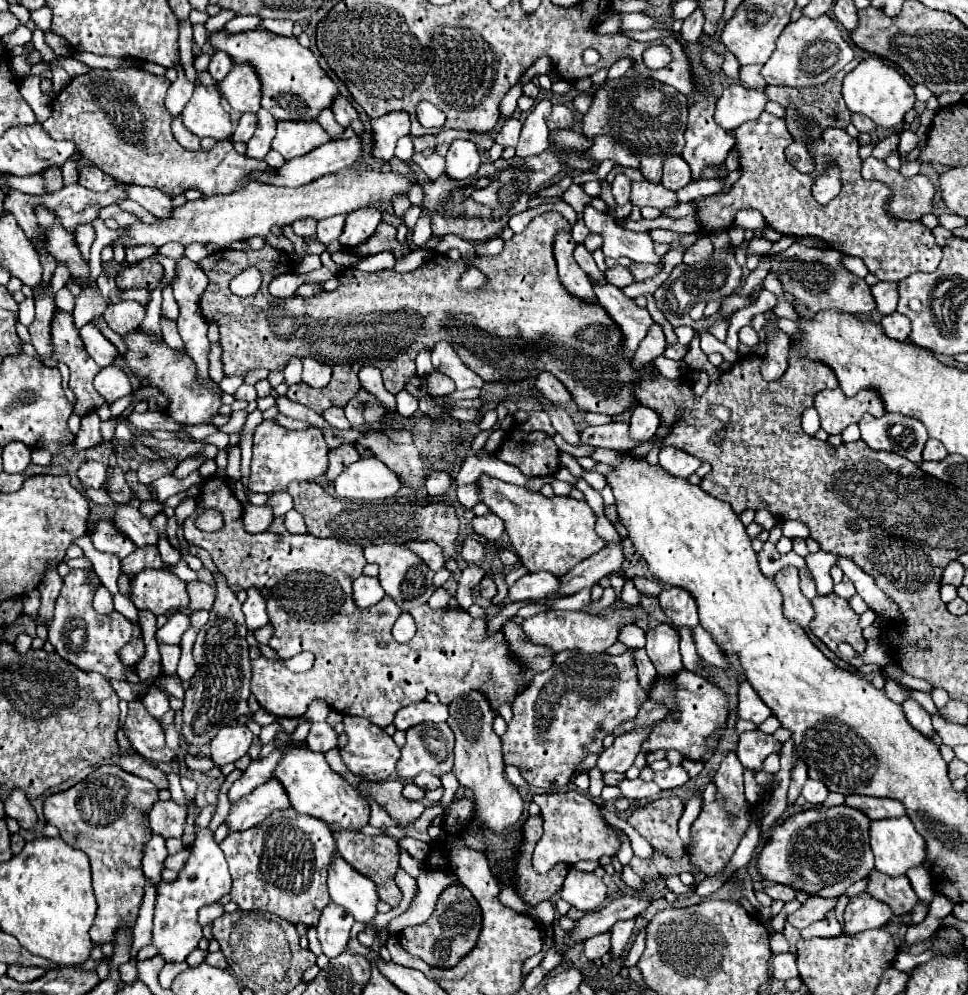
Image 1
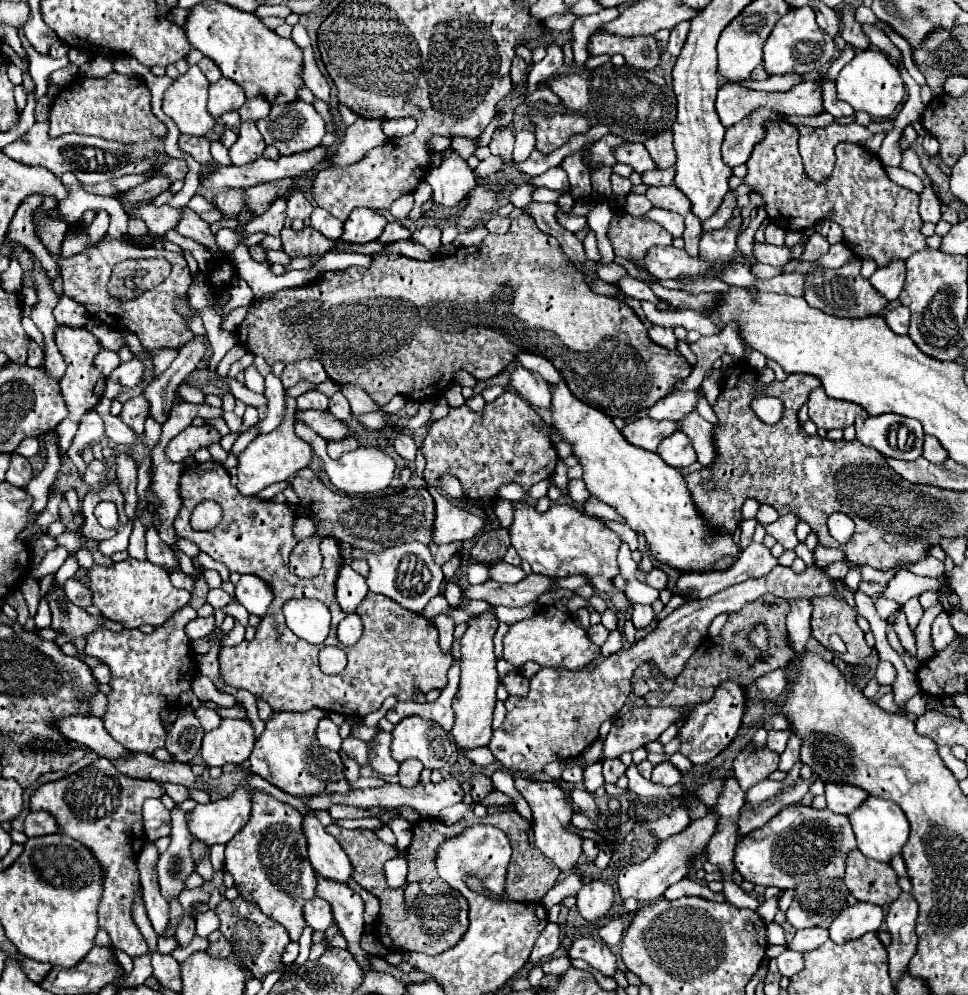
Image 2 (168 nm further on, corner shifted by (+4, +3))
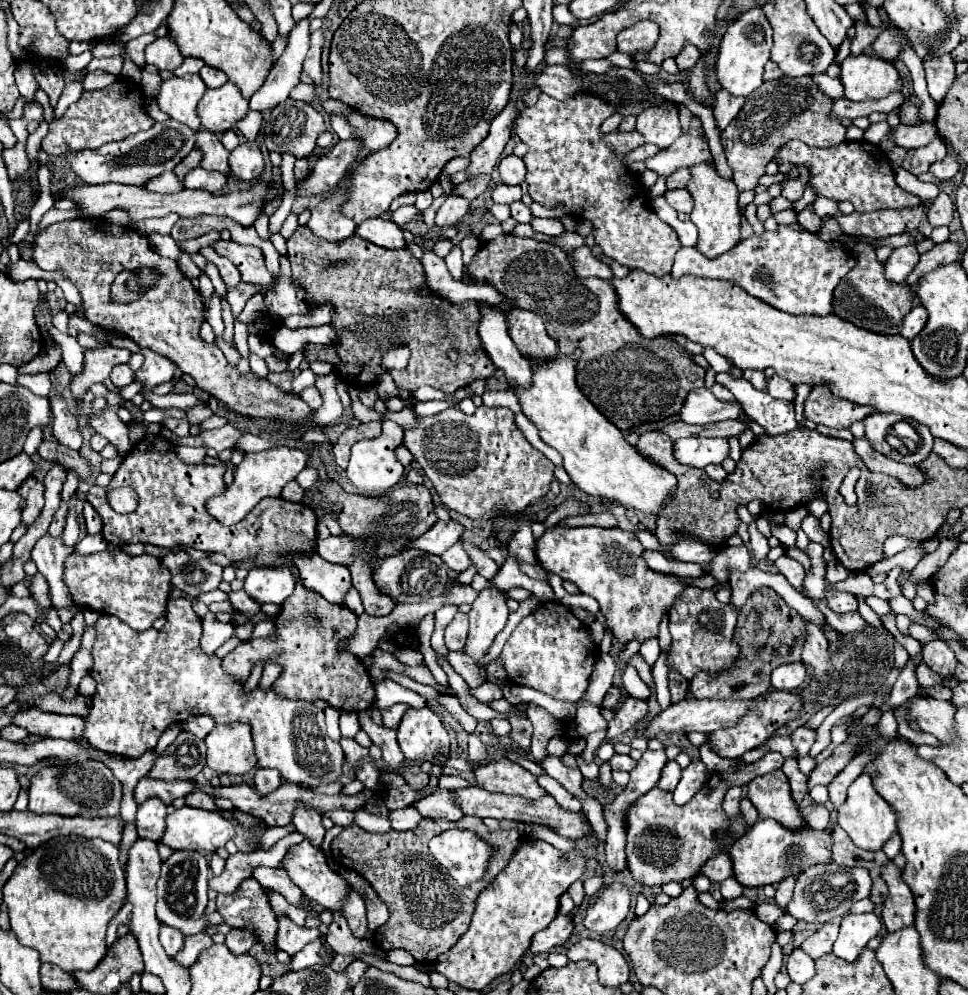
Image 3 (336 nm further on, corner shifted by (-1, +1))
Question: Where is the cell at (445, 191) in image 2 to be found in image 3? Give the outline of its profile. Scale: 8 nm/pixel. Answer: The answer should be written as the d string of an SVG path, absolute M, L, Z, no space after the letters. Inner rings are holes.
M450 194L436 212L436 226L454 226L470 208L470 202L460 194Z

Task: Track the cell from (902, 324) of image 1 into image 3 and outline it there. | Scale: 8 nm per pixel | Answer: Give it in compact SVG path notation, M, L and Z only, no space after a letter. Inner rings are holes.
M914 306L914 308L904 316L904 320L902 320L902 332L900 332L900 334L902 334L906 340L912 340L912 338L924 328L926 320L928 320L926 310L924 310L922 306Z

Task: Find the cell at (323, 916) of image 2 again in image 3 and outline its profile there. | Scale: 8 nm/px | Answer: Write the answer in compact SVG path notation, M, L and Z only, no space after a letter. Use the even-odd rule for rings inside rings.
M258 866L252 874L264 888L272 888L276 892L280 892L288 904L304 910L304 912L312 912L312 908L304 902L304 892L290 880L290 876L286 874L286 870L278 870L278 868L264 868Z

